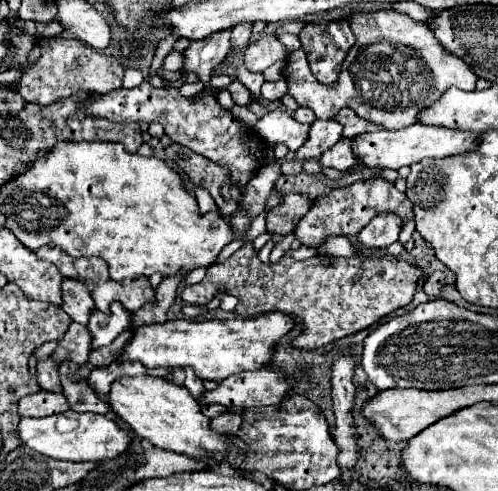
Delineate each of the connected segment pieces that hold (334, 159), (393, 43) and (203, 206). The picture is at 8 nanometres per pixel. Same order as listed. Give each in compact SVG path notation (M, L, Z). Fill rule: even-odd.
M340 138L334 148L326 150L320 156L320 164L322 166L332 166L332 168L336 168L340 172L346 172L352 166L356 166L358 160L356 160L356 156L352 152L352 140L350 138Z
M380 10L380 12L358 12L350 16L352 22L352 32L356 36L354 48L348 52L346 62L342 66L340 78L332 86L320 84L308 66L306 54L302 50L296 50L290 54L290 60L286 62L284 78L290 86L290 96L300 104L310 110L320 120L332 120L342 108L352 108L360 118L370 120L386 130L400 130L404 126L412 126L418 122L418 112L432 106L436 100L440 100L442 92L448 90L450 86L458 86L462 90L474 90L478 76L454 54L446 52L442 44L436 40L432 30L424 22L416 22L408 18L406 14L400 14L396 10Z
M196 188L196 200L198 200L198 206L200 206L200 212L210 212L210 210L216 210L216 204L212 200L212 196L202 190L202 188Z

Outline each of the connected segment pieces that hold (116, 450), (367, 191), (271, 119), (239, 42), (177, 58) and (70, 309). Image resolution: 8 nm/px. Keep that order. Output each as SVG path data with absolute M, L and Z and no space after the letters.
M68 410L64 414L54 414L46 418L22 418L18 424L20 438L24 446L36 450L54 460L70 460L70 462L102 462L112 460L114 456L126 454L130 450L130 436L124 428L120 428L114 420L100 414L80 414Z
M384 178L356 182L346 188L336 188L330 194L316 198L310 212L298 222L294 234L304 246L316 248L328 236L354 236L354 234L358 234L376 214L382 214L382 212L394 212L404 222L408 222L414 216L412 202L406 198L406 194L398 192L392 182L388 182Z
M274 110L268 112L264 118L260 118L254 126L254 130L268 142L284 142L292 152L296 152L306 140L308 140L308 132L310 126L308 124L300 124L292 118L292 114L284 112L284 110Z
M242 24L242 26L236 26L232 30L230 44L232 44L234 52L238 52L238 50L242 50L242 48L248 46L248 42L250 42L250 28L252 28L250 24Z
M170 52L166 58L164 58L164 68L166 70L182 70L182 52Z
M64 278L62 290L64 290L64 294L62 294L62 298L64 298L62 308L64 308L64 312L74 322L78 322L82 326L88 326L88 316L94 312L94 302L90 298L88 288L82 282L78 282L78 280Z

